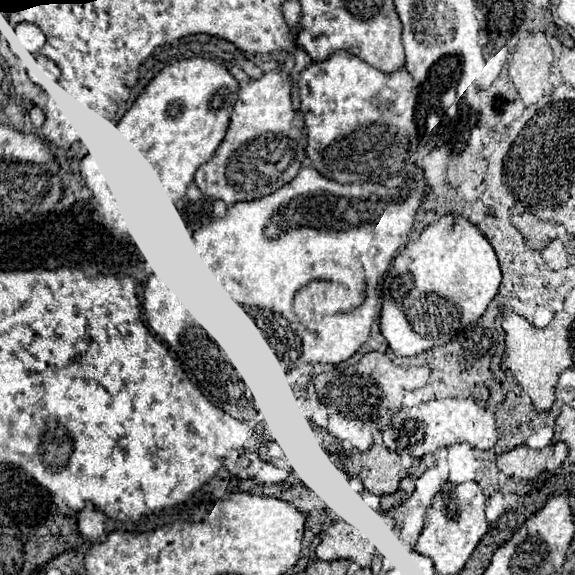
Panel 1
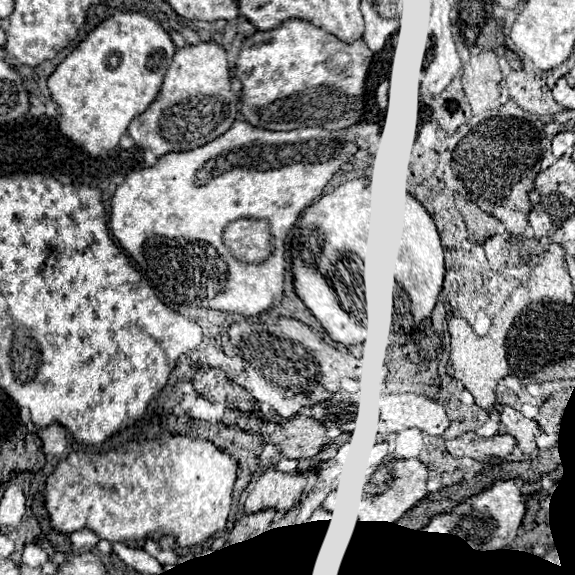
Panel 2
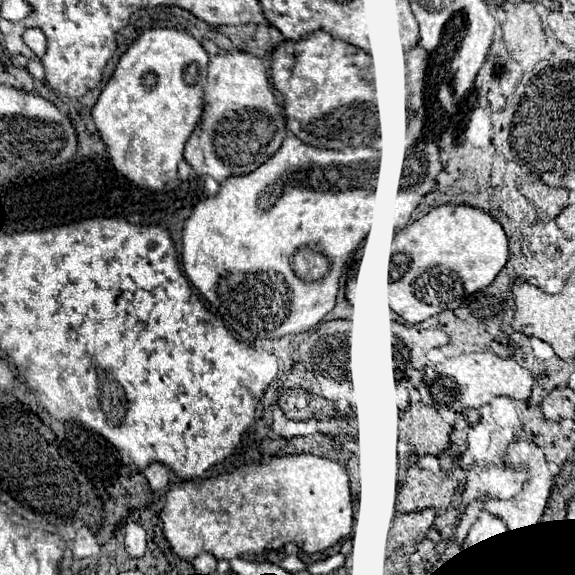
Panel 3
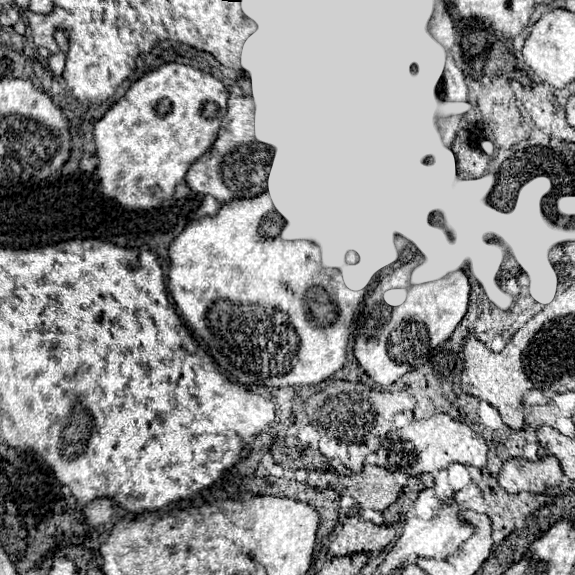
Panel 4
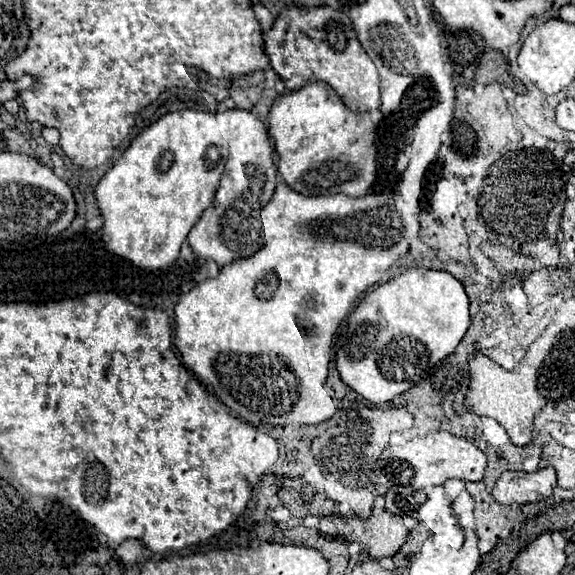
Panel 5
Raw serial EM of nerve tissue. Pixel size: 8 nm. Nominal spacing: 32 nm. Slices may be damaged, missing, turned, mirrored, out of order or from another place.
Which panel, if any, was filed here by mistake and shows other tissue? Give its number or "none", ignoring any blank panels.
none

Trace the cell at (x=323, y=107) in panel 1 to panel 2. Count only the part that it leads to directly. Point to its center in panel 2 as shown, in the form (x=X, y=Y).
(x=305, y=86)

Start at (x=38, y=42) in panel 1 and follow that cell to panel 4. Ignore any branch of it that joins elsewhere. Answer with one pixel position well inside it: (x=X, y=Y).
(x=42, y=4)

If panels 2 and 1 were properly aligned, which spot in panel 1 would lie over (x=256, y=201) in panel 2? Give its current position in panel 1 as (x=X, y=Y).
(x=329, y=266)

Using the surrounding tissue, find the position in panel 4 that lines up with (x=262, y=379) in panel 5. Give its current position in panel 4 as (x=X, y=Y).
(x=258, y=336)

